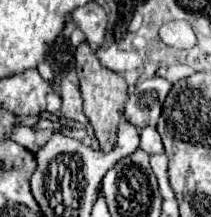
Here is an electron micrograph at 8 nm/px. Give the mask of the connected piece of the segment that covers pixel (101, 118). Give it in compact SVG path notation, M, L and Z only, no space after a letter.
M86 42L76 48L76 72L80 78L80 92L84 98L84 114L88 116L88 120L96 132L100 148L104 152L110 152L116 144L116 128L118 128L118 122L124 114L126 80L120 74L104 68L100 64L100 60L96 58L96 52Z

